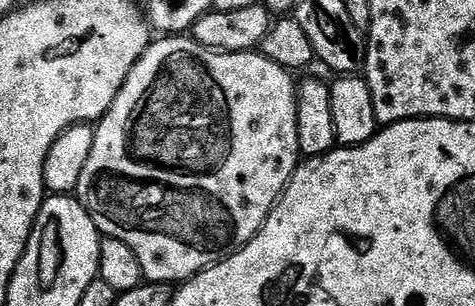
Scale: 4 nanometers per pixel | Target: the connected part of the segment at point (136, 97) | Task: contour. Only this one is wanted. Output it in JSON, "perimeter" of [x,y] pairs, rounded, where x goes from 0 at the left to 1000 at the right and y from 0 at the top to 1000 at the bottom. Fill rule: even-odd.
{"perimeter":[[[337,121],[312,144],[299,186],[274,225],[248,317],[219,386],[200,405],[198,487],[189,487],[189,526],[173,552],[158,634],[211,752],[213,771],[265,788],[291,840],[303,905],[316,925],[379,931],[465,859],[482,833],[495,833],[533,781],[564,719],[564,699],[589,660],[589,641],[634,529],[627,474],[627,382],[623,379],[623,288],[617,248],[600,219],[568,199],[558,180],[528,167],[444,167],[402,121]]]}

